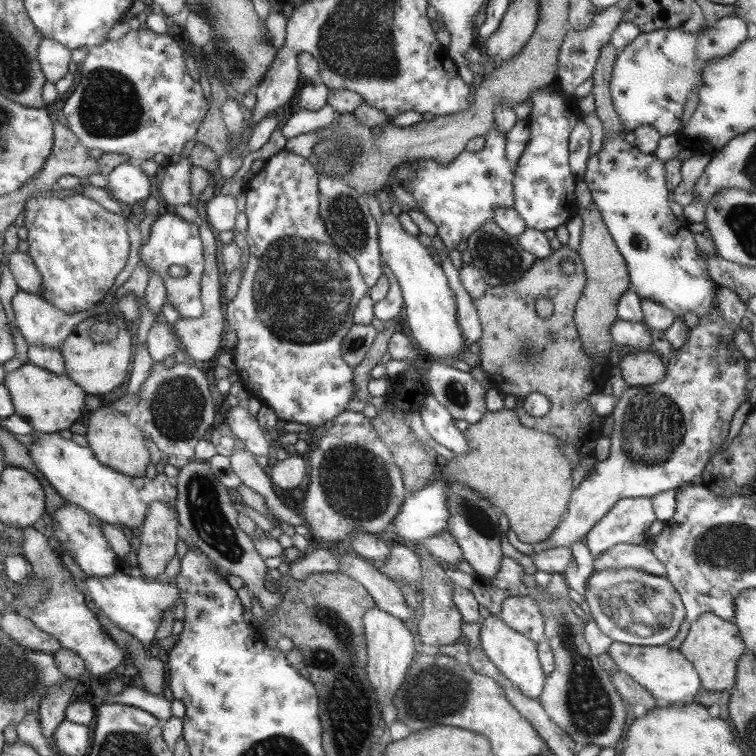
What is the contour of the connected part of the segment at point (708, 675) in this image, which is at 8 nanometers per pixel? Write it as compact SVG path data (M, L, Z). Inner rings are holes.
M706 613L691 623L686 639L679 648L702 678L702 688L706 690L730 690L737 684L738 659L745 654L746 644L741 630L734 621L722 620L713 613Z

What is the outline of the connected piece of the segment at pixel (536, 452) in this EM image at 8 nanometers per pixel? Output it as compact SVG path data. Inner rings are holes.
M502 408L496 412L486 411L481 421L469 425L463 432L468 440L468 451L453 457L444 468L440 469L440 476L448 482L468 485L475 492L490 501L492 506L502 509L509 520L510 529L522 543L531 544L545 542L550 539L569 509L573 497L572 467L564 452L562 444L556 436L548 432L540 432L536 428L526 428L522 424L515 409Z

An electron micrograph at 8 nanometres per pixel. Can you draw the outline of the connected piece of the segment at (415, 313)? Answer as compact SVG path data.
M392 213L384 214L380 219L380 232L382 258L402 288L407 321L416 342L430 356L460 359L461 353L469 348L458 324L457 295L440 264L434 262L428 248L420 244L416 236L410 236Z

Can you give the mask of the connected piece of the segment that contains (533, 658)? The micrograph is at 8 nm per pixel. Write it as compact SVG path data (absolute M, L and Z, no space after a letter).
M491 615L489 618L482 620L480 644L478 646L484 649L486 655L497 665L502 674L508 677L516 688L520 688L524 696L534 699L539 698L545 688L547 674L545 673L545 669L542 668L536 641L530 640L530 638L516 632L516 630L512 630L498 616Z

